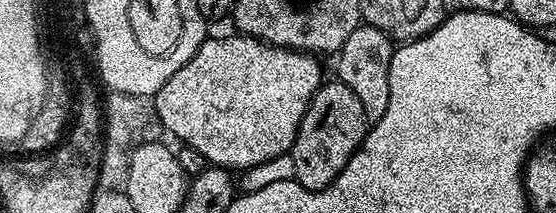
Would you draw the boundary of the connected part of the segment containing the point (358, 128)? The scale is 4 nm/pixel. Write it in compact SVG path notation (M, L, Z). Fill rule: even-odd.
M336 79L326 80L315 91L312 101L297 128L291 155L295 159L293 180L305 189L325 189L347 167L351 155L363 143L367 122L363 115L363 103L347 83Z

